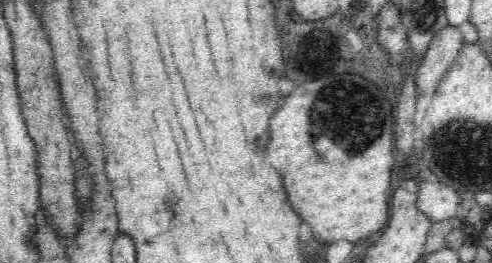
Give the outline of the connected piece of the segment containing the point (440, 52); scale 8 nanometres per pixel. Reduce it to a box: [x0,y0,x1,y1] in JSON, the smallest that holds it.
[415,25,465,98]

